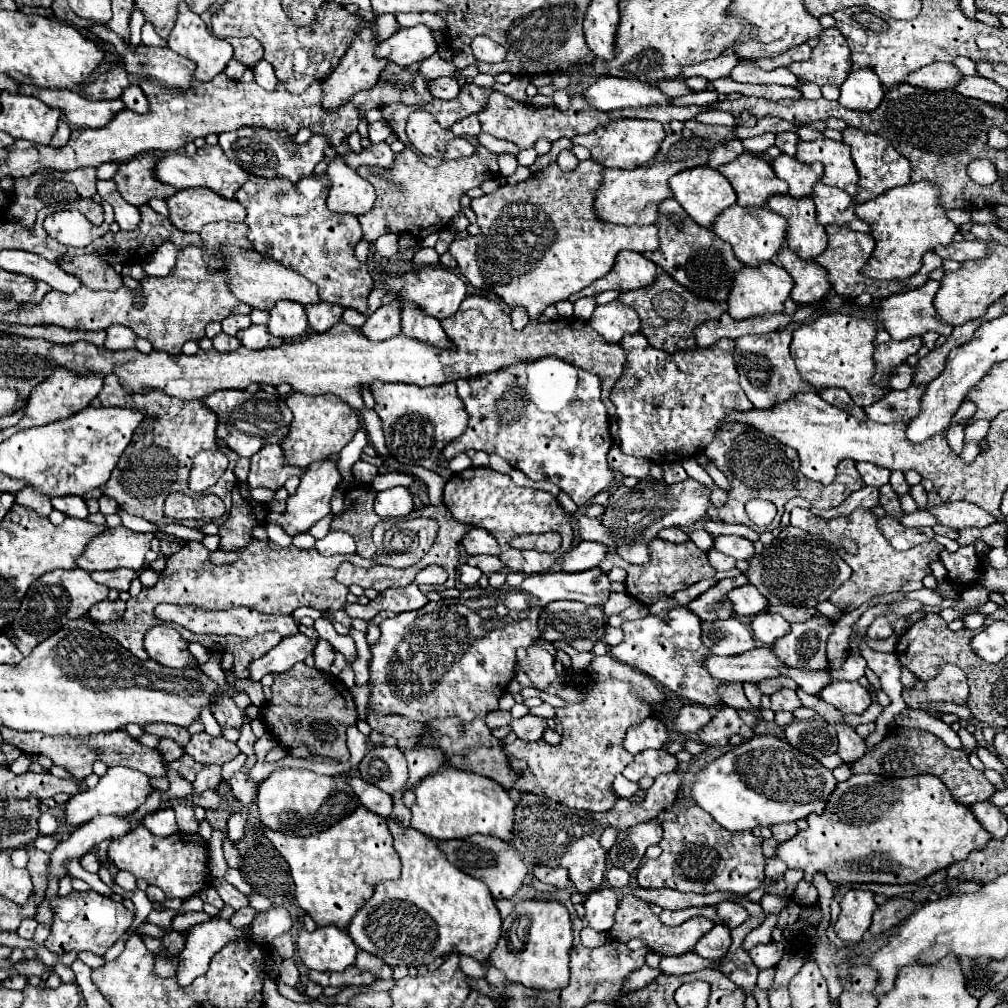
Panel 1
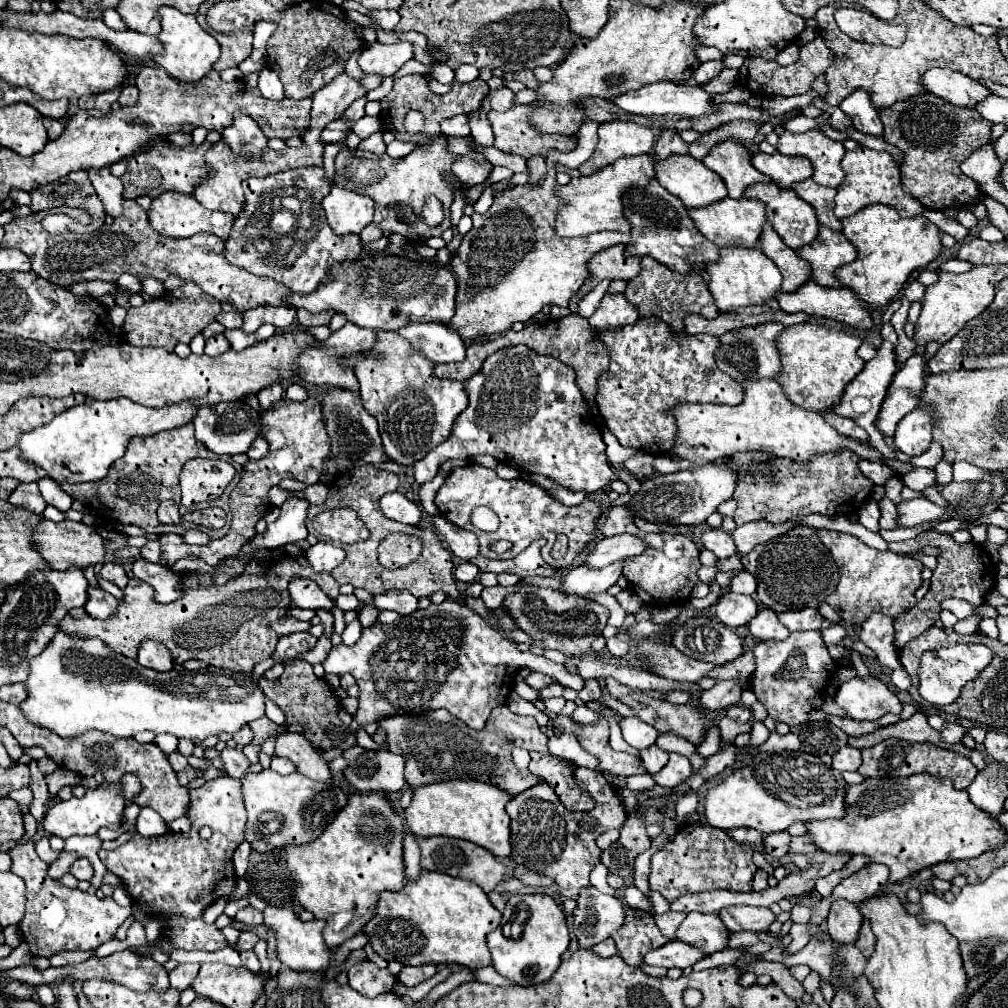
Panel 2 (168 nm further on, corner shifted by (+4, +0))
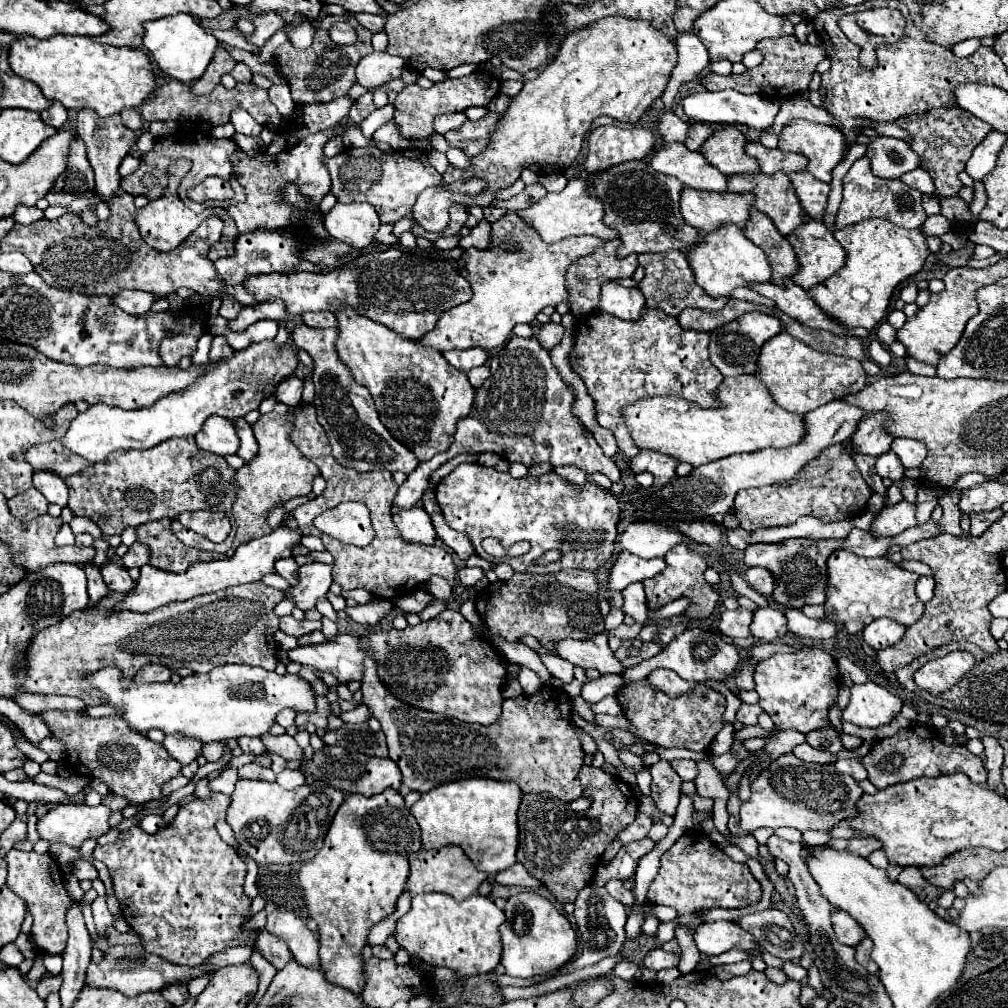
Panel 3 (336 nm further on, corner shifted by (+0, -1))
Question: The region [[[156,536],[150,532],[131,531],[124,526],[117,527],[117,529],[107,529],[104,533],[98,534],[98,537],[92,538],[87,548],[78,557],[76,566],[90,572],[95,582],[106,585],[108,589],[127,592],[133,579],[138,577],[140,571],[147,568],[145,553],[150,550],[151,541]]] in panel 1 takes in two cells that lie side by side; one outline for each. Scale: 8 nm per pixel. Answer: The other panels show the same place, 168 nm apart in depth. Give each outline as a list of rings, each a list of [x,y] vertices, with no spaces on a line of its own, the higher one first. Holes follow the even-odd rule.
[[[124,526],[107,529],[92,538],[78,557],[76,566],[88,572],[127,568],[140,574],[147,568],[145,553],[156,536],[150,532],[131,531]]]
[[[121,568],[112,569],[110,571],[94,571],[90,572],[95,582],[106,585],[108,589],[115,589],[115,591],[128,591],[130,583],[138,577],[138,573],[131,569]]]

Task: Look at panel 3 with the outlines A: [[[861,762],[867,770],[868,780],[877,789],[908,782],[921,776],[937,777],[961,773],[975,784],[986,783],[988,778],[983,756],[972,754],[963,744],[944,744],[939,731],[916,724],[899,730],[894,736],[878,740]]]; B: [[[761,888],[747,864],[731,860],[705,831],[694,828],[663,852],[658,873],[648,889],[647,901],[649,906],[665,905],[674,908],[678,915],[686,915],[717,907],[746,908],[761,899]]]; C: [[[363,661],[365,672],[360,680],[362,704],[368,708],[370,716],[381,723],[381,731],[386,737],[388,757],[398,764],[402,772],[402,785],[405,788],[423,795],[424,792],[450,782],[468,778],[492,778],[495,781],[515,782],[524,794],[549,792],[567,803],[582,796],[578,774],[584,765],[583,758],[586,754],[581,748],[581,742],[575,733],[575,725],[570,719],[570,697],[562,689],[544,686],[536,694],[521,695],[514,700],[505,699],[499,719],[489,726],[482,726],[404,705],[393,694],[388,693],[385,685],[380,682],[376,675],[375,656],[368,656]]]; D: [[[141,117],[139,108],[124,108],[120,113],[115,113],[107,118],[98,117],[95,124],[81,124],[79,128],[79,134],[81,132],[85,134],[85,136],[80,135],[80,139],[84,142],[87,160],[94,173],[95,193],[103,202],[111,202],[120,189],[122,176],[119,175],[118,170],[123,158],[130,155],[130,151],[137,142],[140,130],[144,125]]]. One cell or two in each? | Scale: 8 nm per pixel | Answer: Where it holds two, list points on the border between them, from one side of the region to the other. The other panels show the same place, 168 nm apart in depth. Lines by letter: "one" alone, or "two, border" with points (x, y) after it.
A: one
B: one
C: one
D: two, border (120, 113), (122, 121), (133, 130), (139, 132)

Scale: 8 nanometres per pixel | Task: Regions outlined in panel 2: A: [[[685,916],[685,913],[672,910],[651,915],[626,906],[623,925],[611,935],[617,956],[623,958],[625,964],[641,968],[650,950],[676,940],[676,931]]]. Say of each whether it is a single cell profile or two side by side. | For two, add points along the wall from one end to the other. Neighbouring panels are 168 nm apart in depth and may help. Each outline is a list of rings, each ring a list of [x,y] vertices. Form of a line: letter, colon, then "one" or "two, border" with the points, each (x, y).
A: two, border (654, 915), (653, 919), (656, 926), (668, 940)

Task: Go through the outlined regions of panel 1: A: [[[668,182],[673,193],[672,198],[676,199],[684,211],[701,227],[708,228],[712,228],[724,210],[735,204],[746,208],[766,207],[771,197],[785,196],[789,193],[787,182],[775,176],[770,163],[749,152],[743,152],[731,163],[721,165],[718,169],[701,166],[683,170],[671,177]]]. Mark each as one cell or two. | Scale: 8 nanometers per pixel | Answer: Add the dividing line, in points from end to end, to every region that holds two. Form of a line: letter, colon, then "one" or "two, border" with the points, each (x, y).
A: two, border (718, 169), (732, 187), (736, 195), (736, 203)

